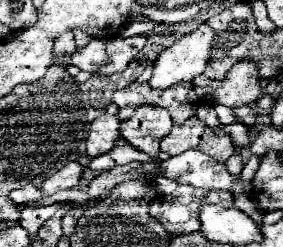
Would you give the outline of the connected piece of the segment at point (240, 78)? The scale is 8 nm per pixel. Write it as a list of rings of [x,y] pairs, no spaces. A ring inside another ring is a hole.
[[[252,61],[236,63],[222,81],[214,81],[200,75],[192,83],[200,101],[208,101],[210,105],[216,103],[226,107],[240,107],[246,103],[252,105],[258,97],[264,95],[256,73],[256,65]]]

